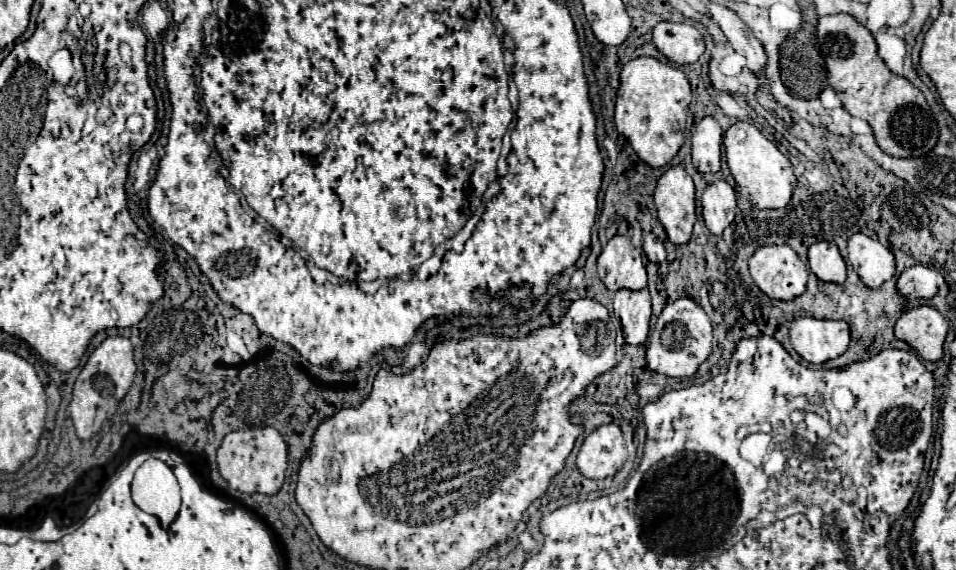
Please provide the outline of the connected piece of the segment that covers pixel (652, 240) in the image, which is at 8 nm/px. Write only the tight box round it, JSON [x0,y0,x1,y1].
[643,233,667,263]

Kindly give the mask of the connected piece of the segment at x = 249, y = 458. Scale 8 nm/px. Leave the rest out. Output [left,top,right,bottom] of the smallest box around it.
[217,427,287,495]

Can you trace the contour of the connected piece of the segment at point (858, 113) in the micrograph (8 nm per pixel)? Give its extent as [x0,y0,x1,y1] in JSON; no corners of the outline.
[817,13,939,157]

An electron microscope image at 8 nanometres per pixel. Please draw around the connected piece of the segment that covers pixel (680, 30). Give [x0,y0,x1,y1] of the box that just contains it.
[653,23,705,65]

